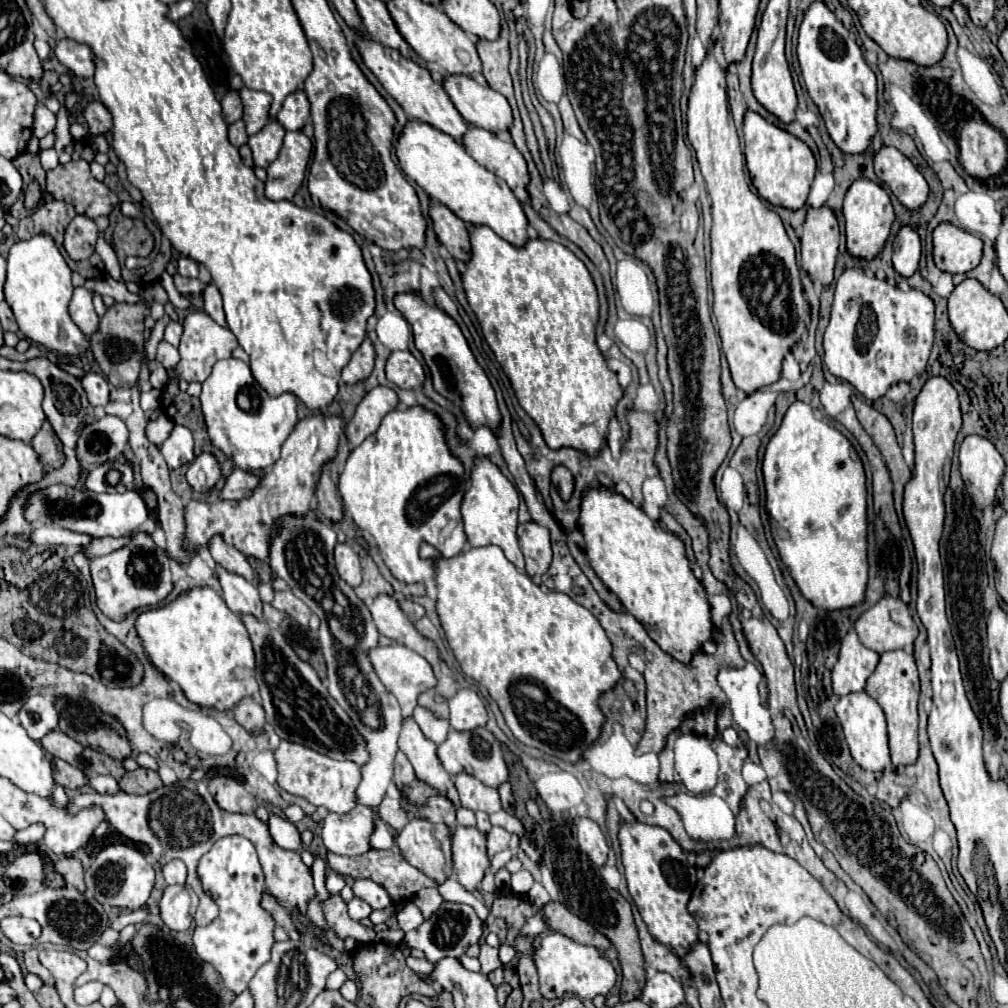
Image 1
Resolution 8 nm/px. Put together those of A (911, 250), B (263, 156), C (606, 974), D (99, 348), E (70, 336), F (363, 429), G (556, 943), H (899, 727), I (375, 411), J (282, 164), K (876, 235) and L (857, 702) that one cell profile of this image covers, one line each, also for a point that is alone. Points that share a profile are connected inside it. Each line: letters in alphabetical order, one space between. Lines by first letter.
A
B
C G
D
E
F I
H
J
K
L

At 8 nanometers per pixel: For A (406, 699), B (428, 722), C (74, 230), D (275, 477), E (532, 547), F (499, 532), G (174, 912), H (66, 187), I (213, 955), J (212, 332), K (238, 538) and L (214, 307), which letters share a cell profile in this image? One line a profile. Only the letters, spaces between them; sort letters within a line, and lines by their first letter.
A
B
C
D K
E
F
G
H
I
J
L

